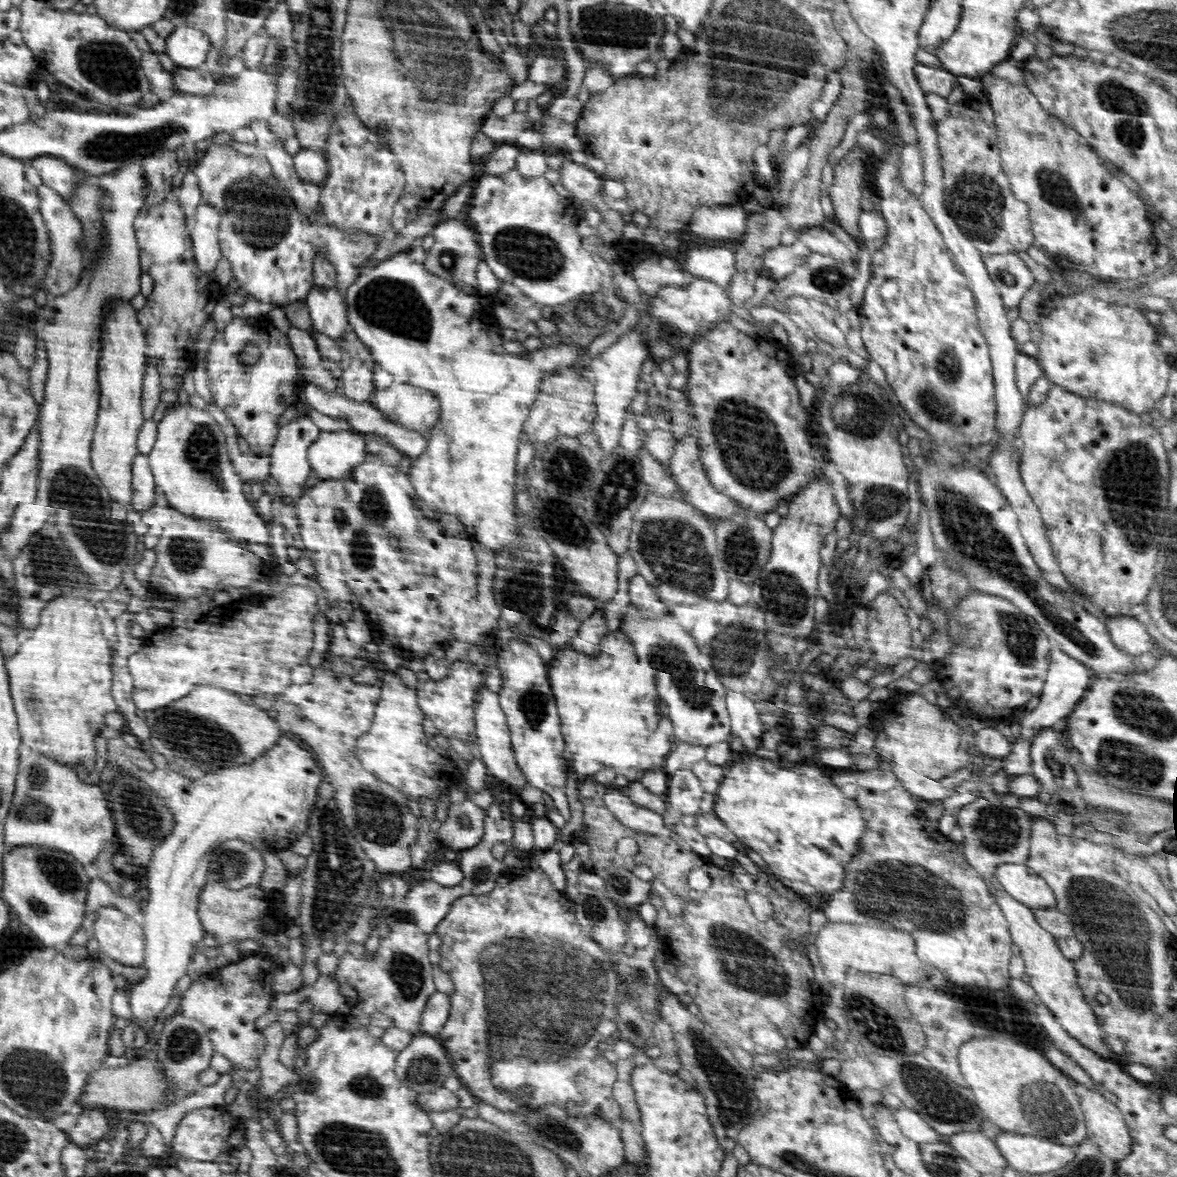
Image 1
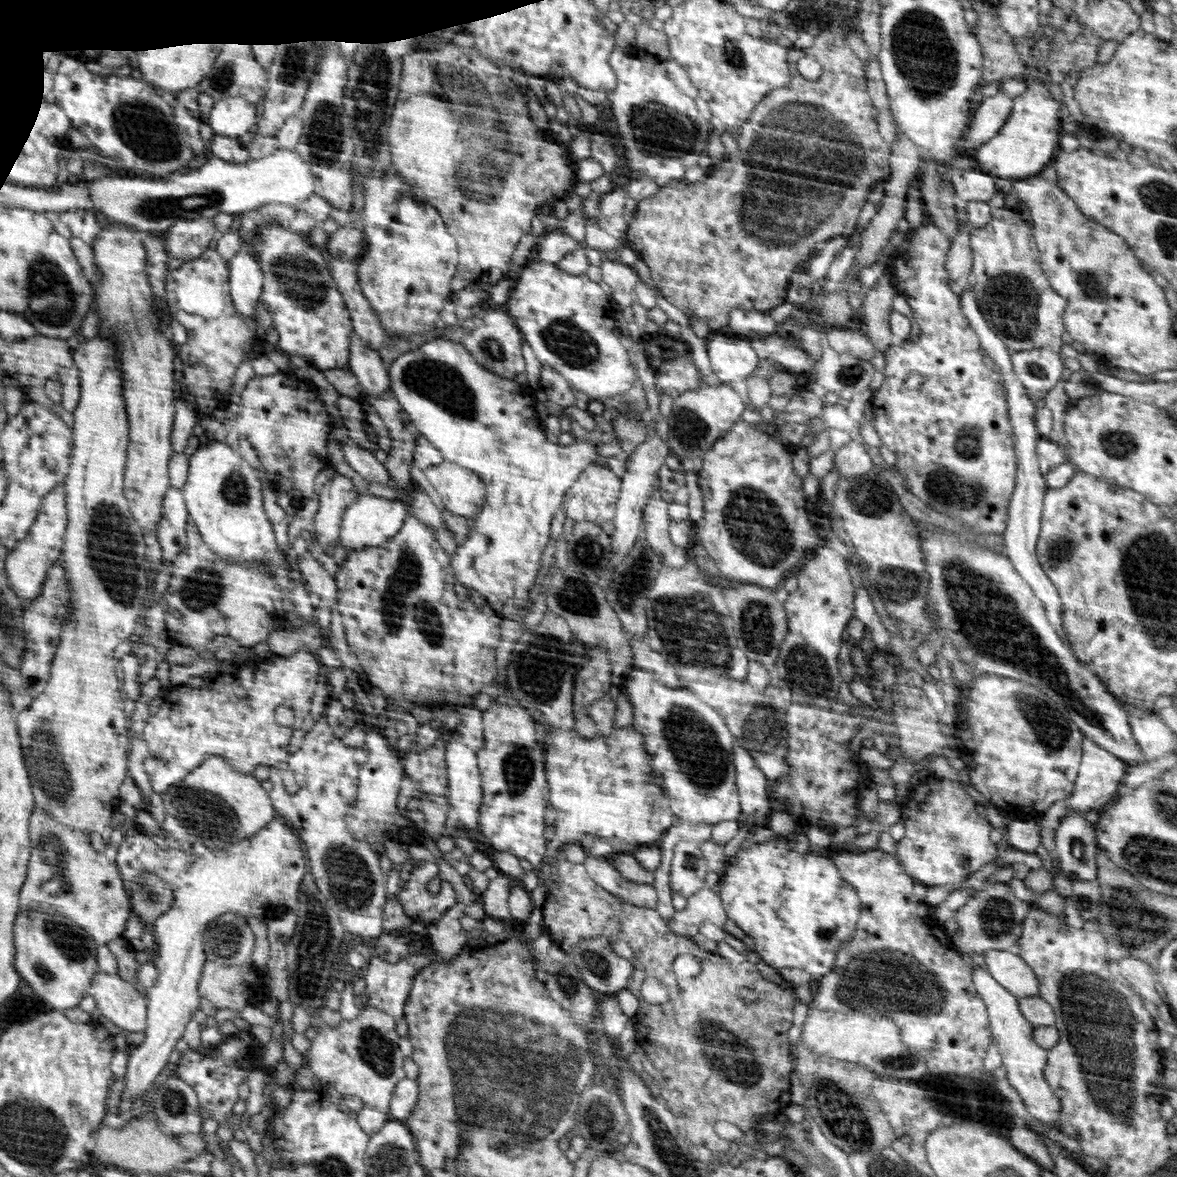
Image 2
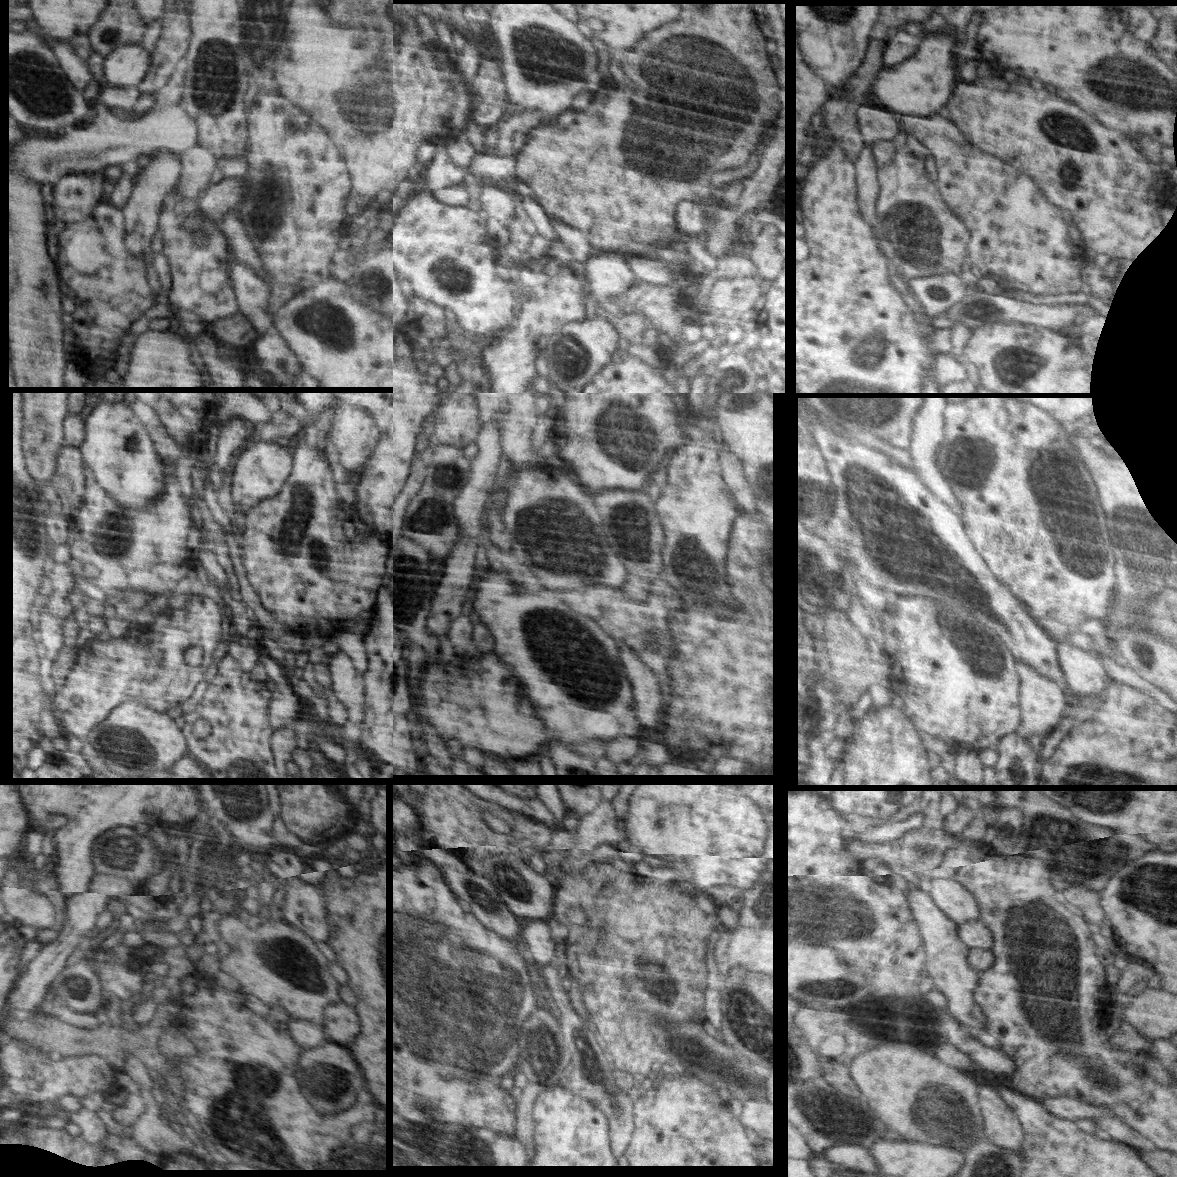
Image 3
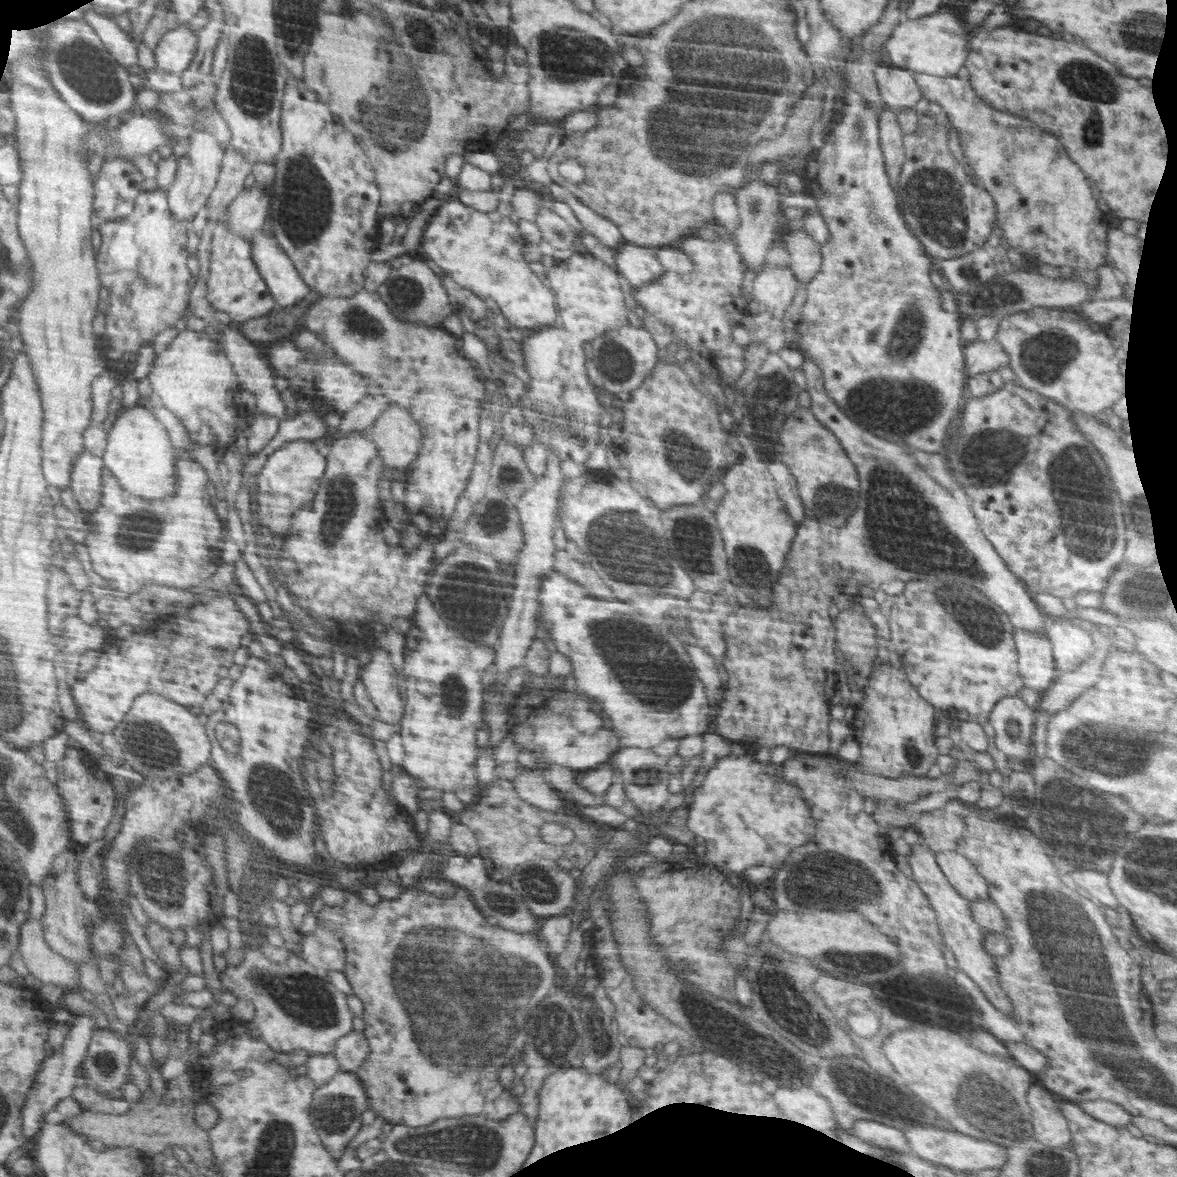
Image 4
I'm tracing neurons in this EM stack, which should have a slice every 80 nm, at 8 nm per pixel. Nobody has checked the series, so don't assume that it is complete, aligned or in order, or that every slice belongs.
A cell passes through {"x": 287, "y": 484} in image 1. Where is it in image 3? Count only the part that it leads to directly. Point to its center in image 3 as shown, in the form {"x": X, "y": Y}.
{"x": 234, "y": 434}

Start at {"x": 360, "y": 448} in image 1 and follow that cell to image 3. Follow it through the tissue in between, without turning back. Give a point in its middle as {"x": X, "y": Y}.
{"x": 261, "y": 472}

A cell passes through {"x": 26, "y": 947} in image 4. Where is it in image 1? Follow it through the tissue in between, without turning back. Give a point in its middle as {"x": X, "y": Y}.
{"x": 120, "y": 937}

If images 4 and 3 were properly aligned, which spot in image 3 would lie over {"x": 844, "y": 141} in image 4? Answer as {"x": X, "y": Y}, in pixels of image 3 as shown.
{"x": 821, "y": 172}

